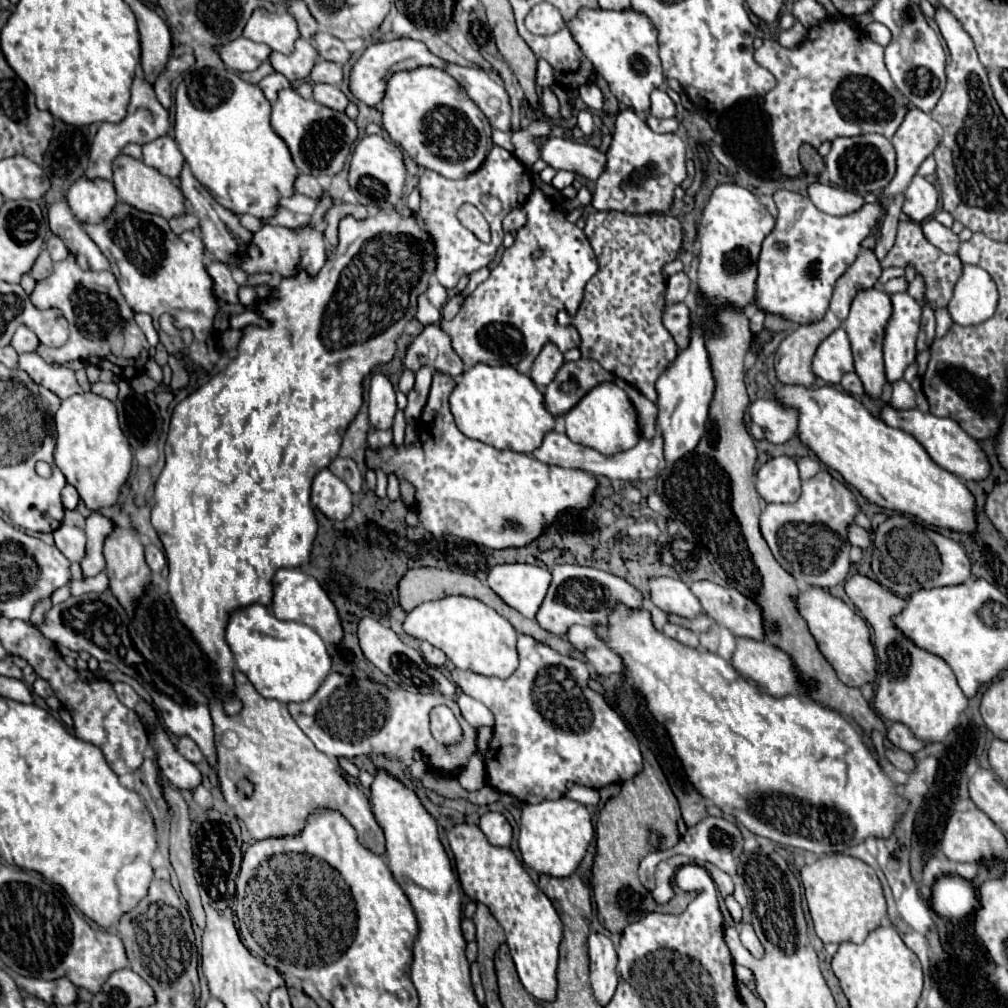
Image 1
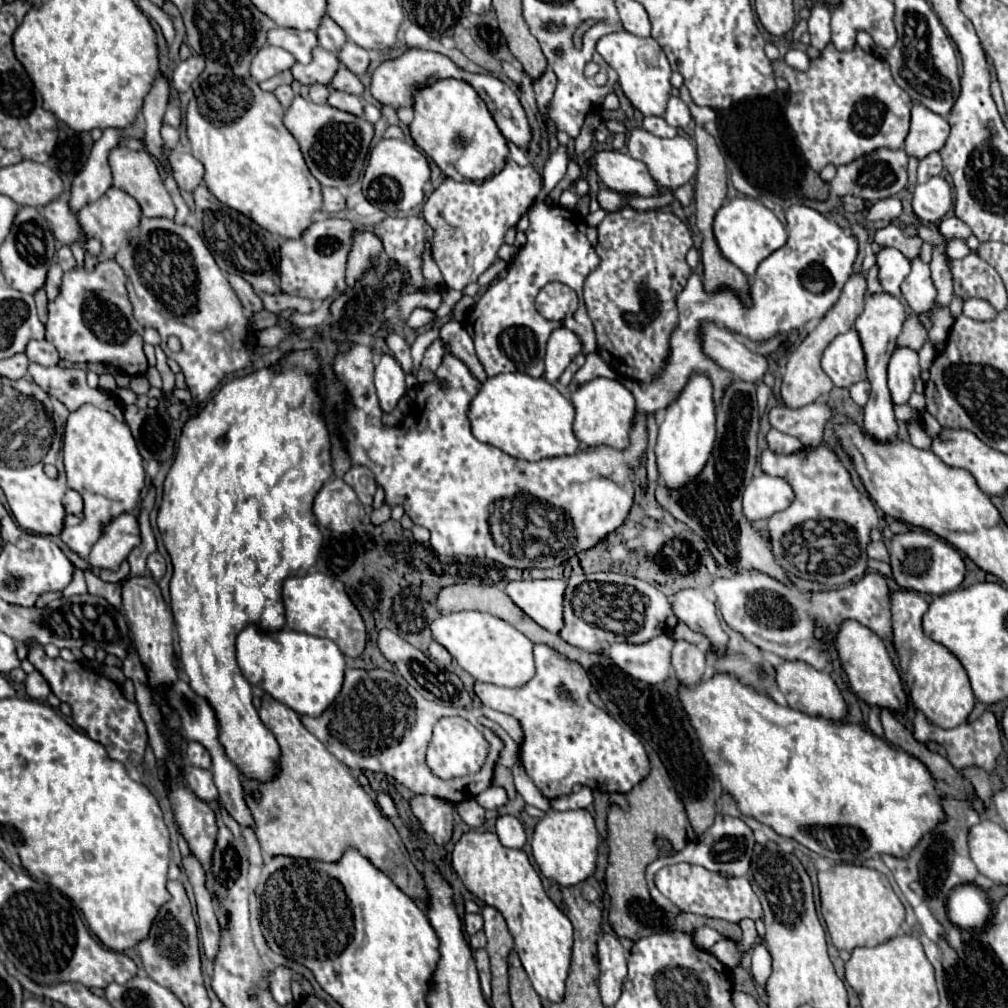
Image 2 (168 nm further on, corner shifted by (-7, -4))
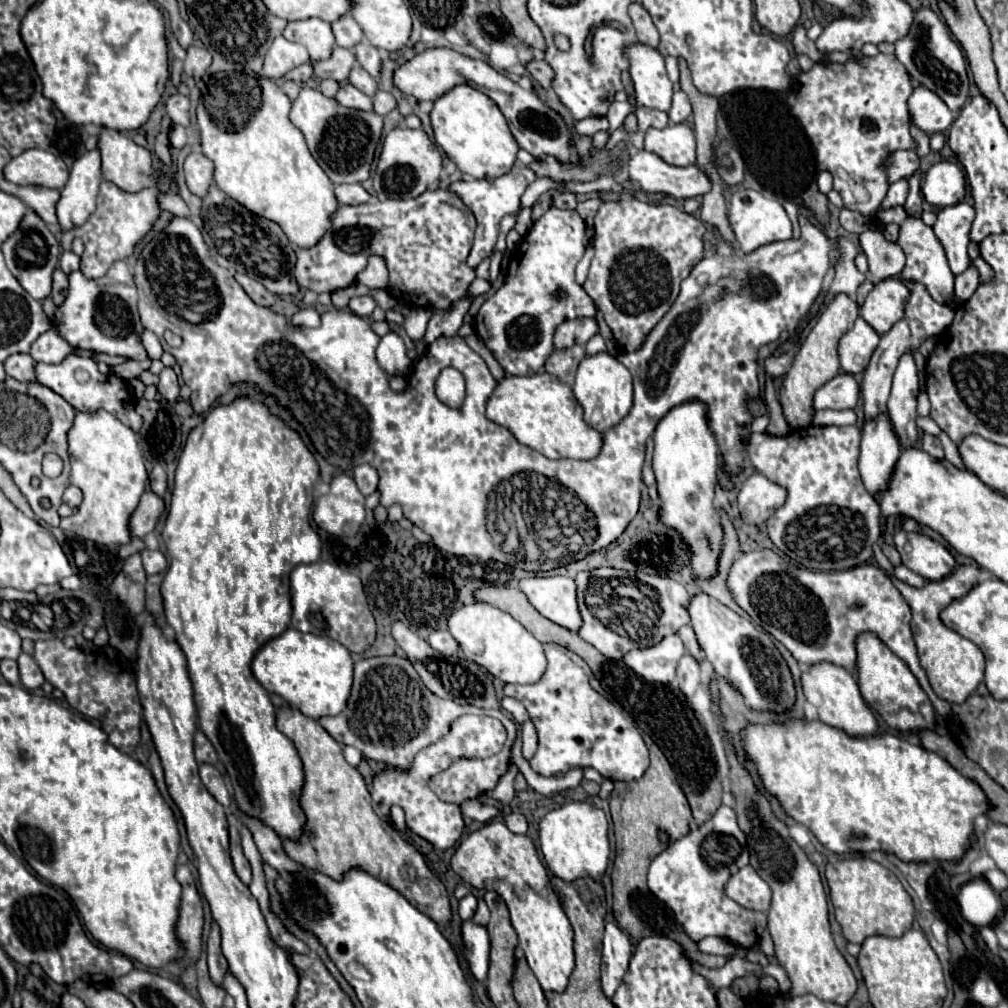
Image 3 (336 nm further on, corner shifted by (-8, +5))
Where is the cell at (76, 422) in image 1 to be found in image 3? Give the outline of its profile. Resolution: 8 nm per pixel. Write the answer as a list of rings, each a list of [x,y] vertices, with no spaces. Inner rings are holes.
[[[106,410],[76,412],[68,432],[68,454],[72,466],[70,484],[84,492],[84,500],[74,516],[62,518],[60,528],[98,544],[128,544],[128,518],[148,484],[144,458],[134,430]]]

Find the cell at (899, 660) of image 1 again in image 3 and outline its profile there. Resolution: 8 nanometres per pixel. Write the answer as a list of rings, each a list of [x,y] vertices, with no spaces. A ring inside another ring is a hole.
[[[958,566],[958,570],[954,570],[944,580],[928,582],[924,588],[914,588],[906,582],[894,580],[896,588],[900,590],[904,600],[912,608],[910,626],[912,626],[914,642],[918,646],[920,666],[926,670],[930,686],[936,692],[936,696],[950,702],[950,704],[962,704],[976,690],[976,686],[982,682],[982,678],[984,678],[984,656],[974,642],[970,642],[968,638],[960,636],[958,632],[946,628],[940,622],[938,614],[954,598],[964,596],[976,582],[978,582],[978,568],[974,568],[974,566]]]

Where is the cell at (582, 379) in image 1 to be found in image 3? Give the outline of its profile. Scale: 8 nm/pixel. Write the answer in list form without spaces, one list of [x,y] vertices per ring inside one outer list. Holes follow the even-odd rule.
[[[596,334],[596,336],[586,344],[586,354],[588,354],[588,356],[594,356],[594,354],[600,354],[600,352],[608,352],[608,348],[606,348],[604,338],[602,338],[600,334]]]

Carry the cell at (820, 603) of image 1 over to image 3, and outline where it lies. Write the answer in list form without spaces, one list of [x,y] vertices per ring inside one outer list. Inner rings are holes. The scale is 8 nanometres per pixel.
[[[862,632],[856,638],[856,654],[856,676],[860,692],[888,726],[910,734],[916,734],[922,728],[934,728],[934,710],[926,692],[920,688],[908,666],[898,656],[894,656],[894,652],[890,652],[890,648],[886,648],[878,636],[872,632]]]

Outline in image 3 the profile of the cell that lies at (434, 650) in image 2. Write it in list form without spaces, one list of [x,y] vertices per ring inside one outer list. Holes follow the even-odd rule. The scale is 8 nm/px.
[[[438,630],[428,636],[428,644],[444,656],[454,656],[458,652],[458,642],[450,636],[448,630]]]

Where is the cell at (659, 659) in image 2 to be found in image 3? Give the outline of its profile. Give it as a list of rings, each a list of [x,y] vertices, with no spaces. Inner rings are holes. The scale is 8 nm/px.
[[[678,634],[662,638],[654,648],[636,648],[630,650],[622,660],[636,674],[648,682],[670,682],[676,676],[676,664],[686,652]]]

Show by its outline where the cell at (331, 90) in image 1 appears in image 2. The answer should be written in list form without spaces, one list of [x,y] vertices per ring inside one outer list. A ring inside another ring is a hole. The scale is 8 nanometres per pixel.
[[[331,91],[329,105],[339,109],[339,111],[353,113],[357,117],[363,115],[363,103],[361,103],[361,97],[357,97],[357,95],[349,95],[349,93],[341,93],[341,91]]]

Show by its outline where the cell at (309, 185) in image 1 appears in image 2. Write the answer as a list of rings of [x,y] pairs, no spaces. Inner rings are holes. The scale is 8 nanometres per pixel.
[[[323,187],[323,209],[327,213],[337,213],[345,209],[345,195],[335,187]]]

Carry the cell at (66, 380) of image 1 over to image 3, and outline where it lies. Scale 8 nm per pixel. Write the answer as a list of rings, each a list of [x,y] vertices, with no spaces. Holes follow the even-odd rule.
[[[70,354],[60,364],[36,364],[34,370],[36,370],[36,380],[40,384],[44,384],[44,386],[52,388],[54,392],[58,392],[76,410],[92,412],[92,410],[104,408],[110,414],[114,414],[120,422],[130,426],[134,432],[140,430],[142,420],[134,410],[134,396],[132,396],[132,392],[128,392],[126,382],[116,374],[110,374],[110,376],[100,374],[98,368],[96,368],[96,362],[92,358]]]

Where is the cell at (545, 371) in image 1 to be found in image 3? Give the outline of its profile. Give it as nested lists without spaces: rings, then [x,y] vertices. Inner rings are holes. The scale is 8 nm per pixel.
[[[592,318],[566,320],[554,332],[554,350],[572,348],[574,344],[584,346],[596,332],[598,332],[598,324]]]

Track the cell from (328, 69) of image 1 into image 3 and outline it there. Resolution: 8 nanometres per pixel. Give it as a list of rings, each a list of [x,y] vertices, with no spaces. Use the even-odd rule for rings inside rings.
[[[354,64],[354,68],[350,70],[350,76],[348,76],[348,82],[354,84],[360,92],[366,92],[368,96],[374,96],[374,92],[378,90],[376,86],[376,80],[358,64]]]

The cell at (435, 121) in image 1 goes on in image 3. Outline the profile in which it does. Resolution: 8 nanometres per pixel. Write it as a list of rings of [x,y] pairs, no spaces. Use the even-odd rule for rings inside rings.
[[[458,84],[440,96],[430,112],[430,124],[436,144],[464,174],[472,178],[498,178],[516,162],[518,144],[506,124],[504,114],[486,94],[470,84]]]

